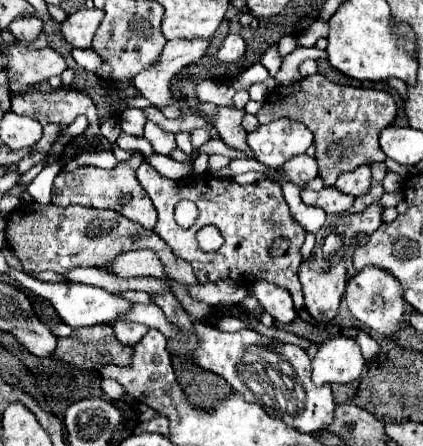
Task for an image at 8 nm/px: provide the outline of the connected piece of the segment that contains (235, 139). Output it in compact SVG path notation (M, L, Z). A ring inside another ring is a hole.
M199 104L197 110L215 116L215 128L217 128L221 140L223 140L229 148L247 154L247 158L255 158L253 152L251 152L249 146L247 146L247 140L245 140L247 132L245 132L243 126L241 126L241 120L243 120L245 112L229 110L229 108L215 106L215 104Z

